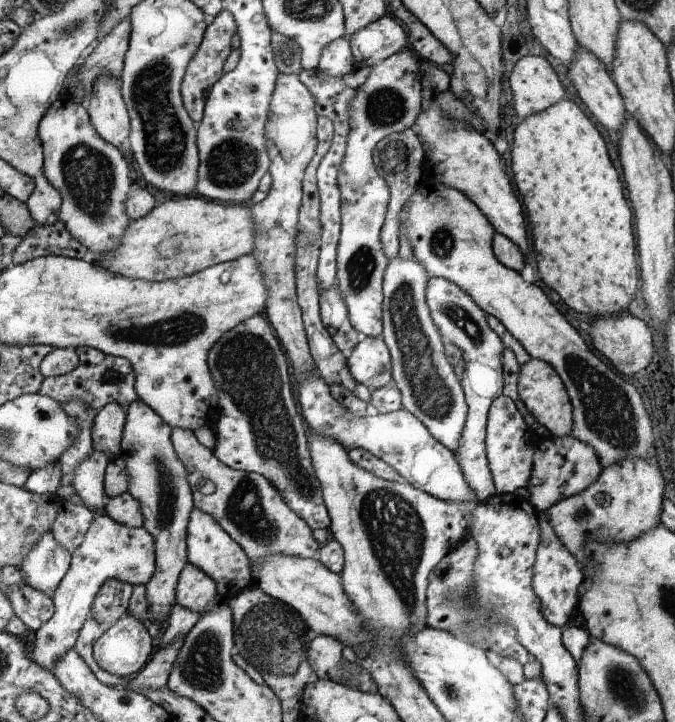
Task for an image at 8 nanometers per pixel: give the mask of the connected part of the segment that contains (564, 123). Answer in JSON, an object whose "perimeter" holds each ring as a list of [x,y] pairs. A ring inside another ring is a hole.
{"perimeter":[[[564,100],[564,102],[556,102],[550,109],[544,110],[543,113],[532,114],[518,124],[516,128],[514,144],[512,144],[512,171],[514,172],[514,180],[518,184],[518,190],[524,194],[524,204],[528,206],[528,222],[532,226],[532,240],[534,240],[534,250],[536,250],[536,264],[540,270],[542,281],[548,288],[555,290],[565,304],[572,310],[582,314],[590,314],[590,317],[602,317],[604,314],[616,314],[622,308],[626,308],[632,302],[632,296],[636,292],[636,284],[638,284],[638,262],[636,260],[636,240],[634,240],[634,226],[632,226],[632,210],[622,194],[622,184],[620,184],[620,176],[614,170],[610,158],[608,158],[608,150],[606,150],[606,142],[602,138],[602,134],[598,132],[598,128],[594,126],[594,122],[572,102],[572,100]]]}

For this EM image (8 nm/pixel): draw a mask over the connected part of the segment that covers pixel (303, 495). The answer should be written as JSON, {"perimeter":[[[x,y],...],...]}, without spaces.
{"perimeter":[[[264,314],[252,316],[235,329],[228,330],[208,354],[208,367],[214,376],[223,412],[215,427],[218,432],[218,445],[214,454],[225,466],[263,475],[278,488],[288,507],[299,515],[313,532],[317,529],[327,530],[331,526],[331,516],[323,500],[322,484],[312,467],[311,452],[308,452],[310,440],[306,438],[306,430],[309,428],[304,426],[296,410],[286,354],[282,352],[272,328],[268,328]]]}

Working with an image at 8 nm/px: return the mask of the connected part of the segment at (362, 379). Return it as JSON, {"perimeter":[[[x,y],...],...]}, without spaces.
{"perimeter":[[[366,337],[347,358],[352,378],[374,390],[394,381],[391,350],[381,337]]]}

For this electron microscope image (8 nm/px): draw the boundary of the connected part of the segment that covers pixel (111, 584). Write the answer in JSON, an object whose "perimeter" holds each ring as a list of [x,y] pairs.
{"perimeter":[[[111,580],[104,582],[92,606],[91,617],[98,622],[116,622],[128,614],[134,587],[128,582]]]}

